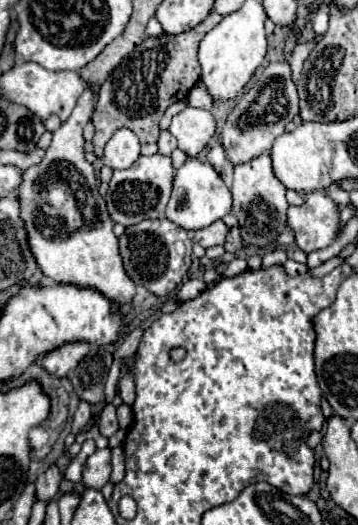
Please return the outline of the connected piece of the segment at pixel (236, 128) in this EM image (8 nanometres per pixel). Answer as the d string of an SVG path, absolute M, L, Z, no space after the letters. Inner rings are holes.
M287 61L269 63L255 85L239 99L231 115L227 117L225 127L221 129L221 145L231 163L239 165L243 161L251 161L259 157L263 151L269 151L273 141L283 135L285 125L293 121L299 113L299 95L297 85L291 79L291 65Z

